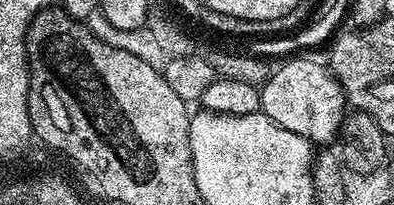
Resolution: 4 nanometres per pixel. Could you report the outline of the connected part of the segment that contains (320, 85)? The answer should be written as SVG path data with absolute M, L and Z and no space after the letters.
M287 59L280 66L280 70L276 70L276 74L272 74L272 78L268 78L268 82L261 85L260 91L262 113L272 118L272 122L284 126L284 130L292 130L292 134L300 134L314 146L330 146L333 145L330 144L333 140L335 143L339 139L342 121L348 112L348 103L337 78L325 63L317 64L314 60L289 61Z

